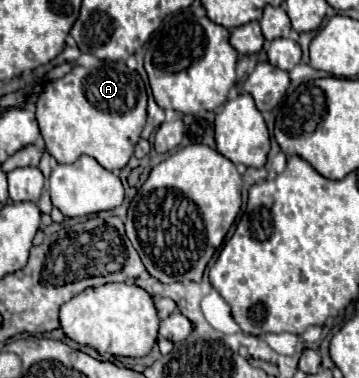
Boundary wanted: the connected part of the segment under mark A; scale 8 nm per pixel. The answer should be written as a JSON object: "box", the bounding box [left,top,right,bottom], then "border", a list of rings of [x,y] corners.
{"box":[36,62,146,172],"border":[[[102,62],[96,68],[74,66],[66,76],[52,80],[36,100],[36,120],[40,124],[46,150],[60,162],[72,164],[82,154],[96,158],[106,170],[118,172],[132,158],[134,146],[140,140],[140,132],[146,124],[146,86],[138,72],[130,70],[124,62]]]}

